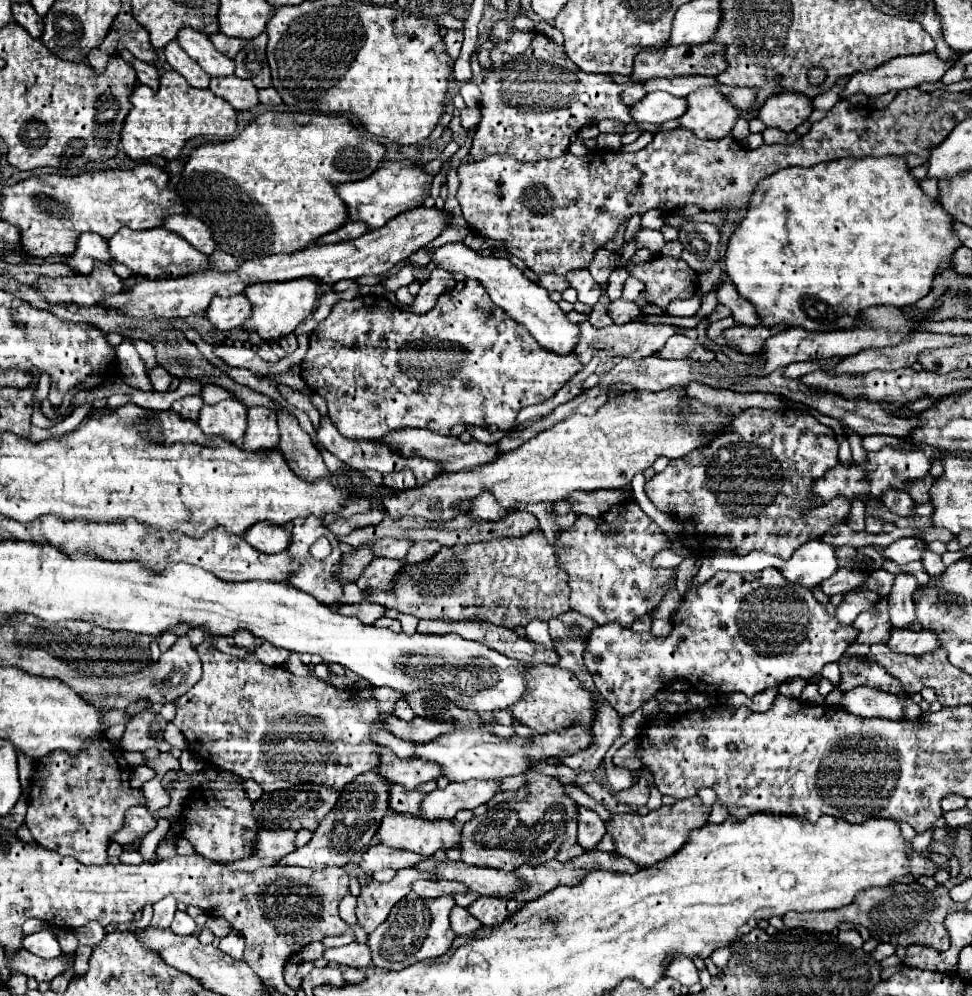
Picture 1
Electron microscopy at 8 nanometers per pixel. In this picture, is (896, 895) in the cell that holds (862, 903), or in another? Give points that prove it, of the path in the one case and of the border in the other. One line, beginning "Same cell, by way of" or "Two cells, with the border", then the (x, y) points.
Same cell, by way of (879, 897)

